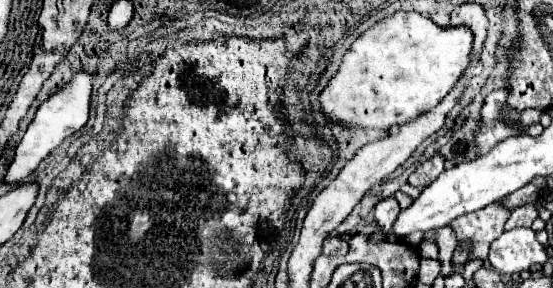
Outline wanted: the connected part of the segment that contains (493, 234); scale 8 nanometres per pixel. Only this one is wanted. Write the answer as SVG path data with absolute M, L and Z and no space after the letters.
M498 203L490 205L478 213L468 213L450 223L456 231L458 243L470 243L472 259L486 259L490 243L504 231L504 223L510 213Z

